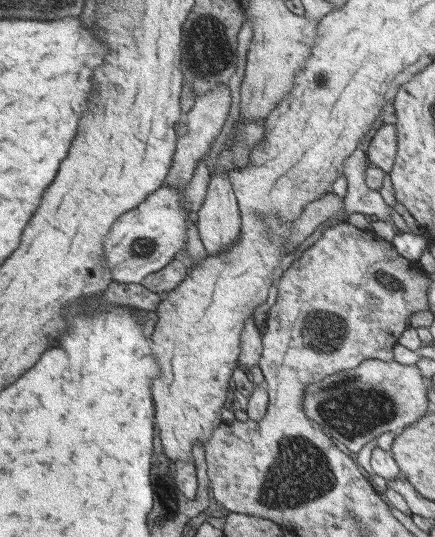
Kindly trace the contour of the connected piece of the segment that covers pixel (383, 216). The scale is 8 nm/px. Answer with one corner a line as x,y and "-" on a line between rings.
360,142
360,146
350,153
350,157
346,157
342,161
342,172
346,180
346,190
343,197
344,200
344,220
338,223
346,223
347,217
352,213
360,213
367,216
376,216
378,220
388,222
389,206
382,201
380,193
366,186
365,170
366,170
366,154
364,154
366,144

